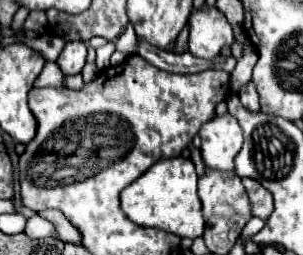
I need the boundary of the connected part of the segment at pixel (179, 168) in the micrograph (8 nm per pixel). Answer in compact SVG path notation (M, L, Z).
M167 157L147 169L135 183L121 191L121 211L141 227L165 229L179 237L197 239L205 231L201 199L197 195L195 165L187 157Z

